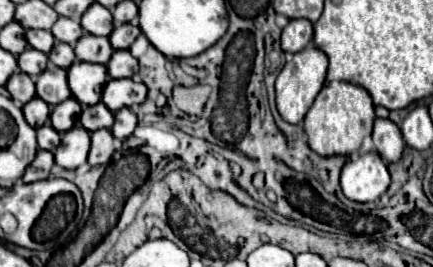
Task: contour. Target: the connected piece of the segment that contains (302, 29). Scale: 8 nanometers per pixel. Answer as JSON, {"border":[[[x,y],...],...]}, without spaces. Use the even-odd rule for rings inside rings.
{"border":[[[292,19],[282,29],[282,49],[288,53],[302,51],[312,41],[312,23],[306,19]]]}

